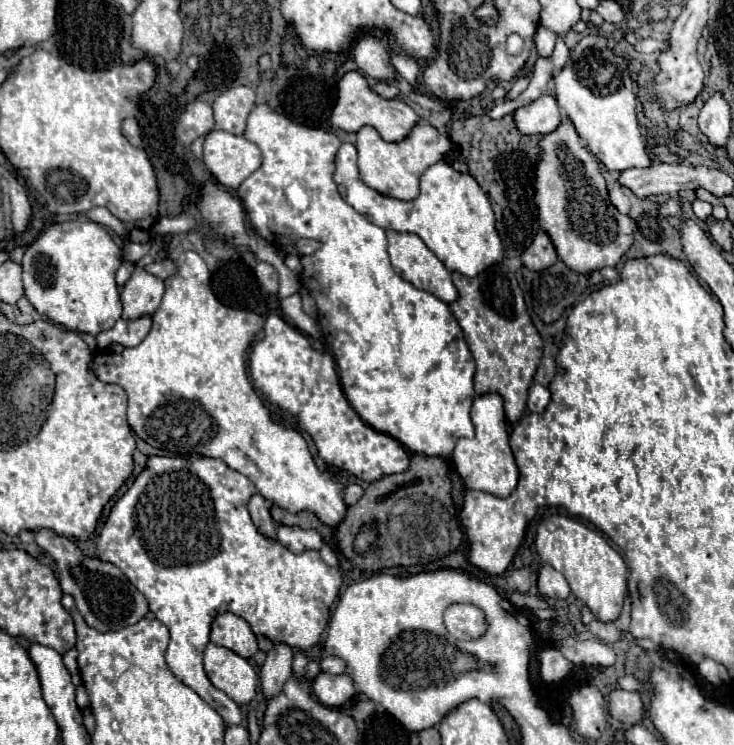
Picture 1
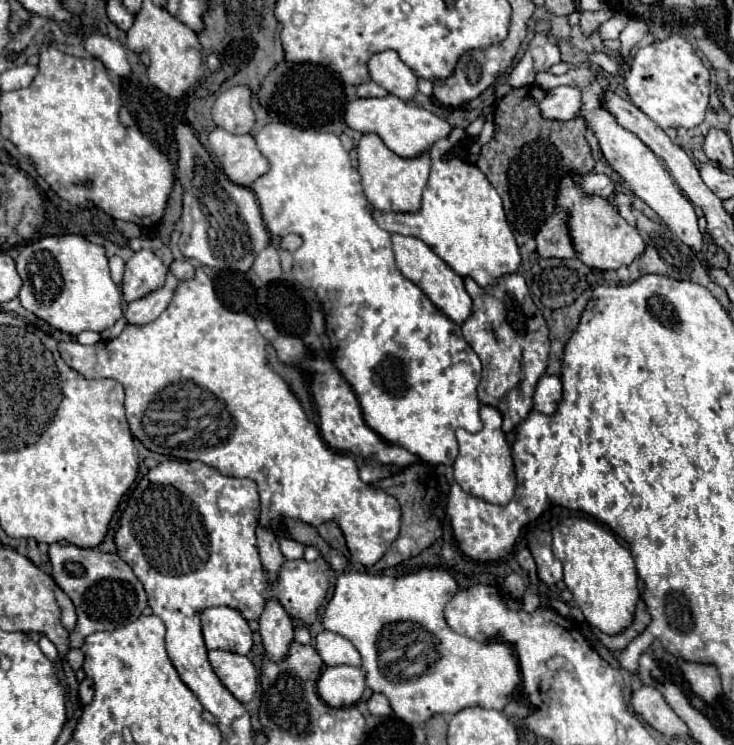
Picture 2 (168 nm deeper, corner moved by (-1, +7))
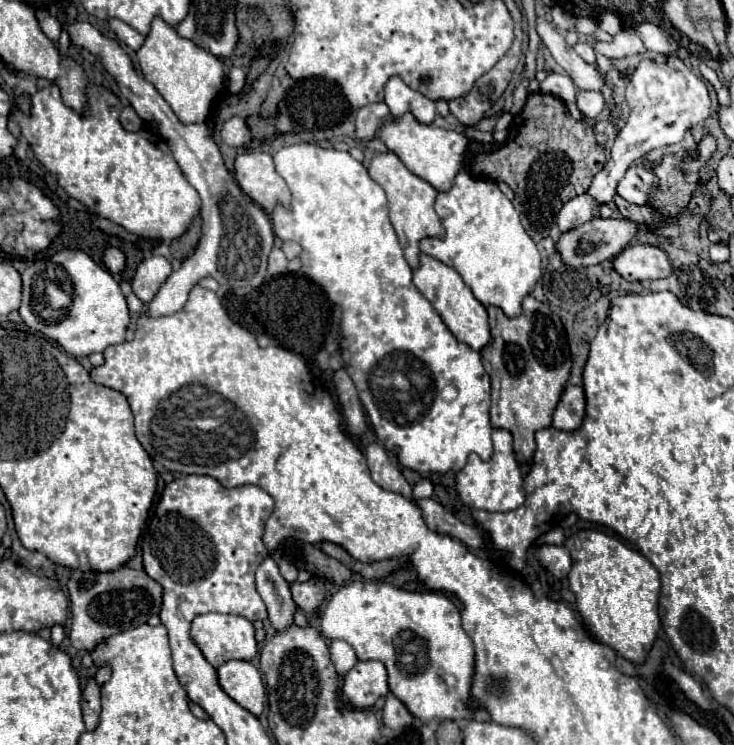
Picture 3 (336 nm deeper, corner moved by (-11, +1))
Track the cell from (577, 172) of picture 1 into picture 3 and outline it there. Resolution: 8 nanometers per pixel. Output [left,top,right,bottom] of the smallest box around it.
[613,245,673,281]

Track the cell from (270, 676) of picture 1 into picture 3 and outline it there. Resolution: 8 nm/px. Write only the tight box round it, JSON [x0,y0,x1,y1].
[257,557,295,631]

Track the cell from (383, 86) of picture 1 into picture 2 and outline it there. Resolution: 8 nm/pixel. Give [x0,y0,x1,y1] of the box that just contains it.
[357,81,389,97]

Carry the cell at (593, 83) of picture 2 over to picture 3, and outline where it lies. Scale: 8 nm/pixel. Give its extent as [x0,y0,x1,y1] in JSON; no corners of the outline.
[615,167,657,205]

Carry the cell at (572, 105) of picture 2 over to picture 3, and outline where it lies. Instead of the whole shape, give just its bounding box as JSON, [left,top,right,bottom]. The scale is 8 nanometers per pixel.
[577,91,607,119]

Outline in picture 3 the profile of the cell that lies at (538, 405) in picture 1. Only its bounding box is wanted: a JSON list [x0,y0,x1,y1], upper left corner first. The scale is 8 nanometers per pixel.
[553,385,585,431]

